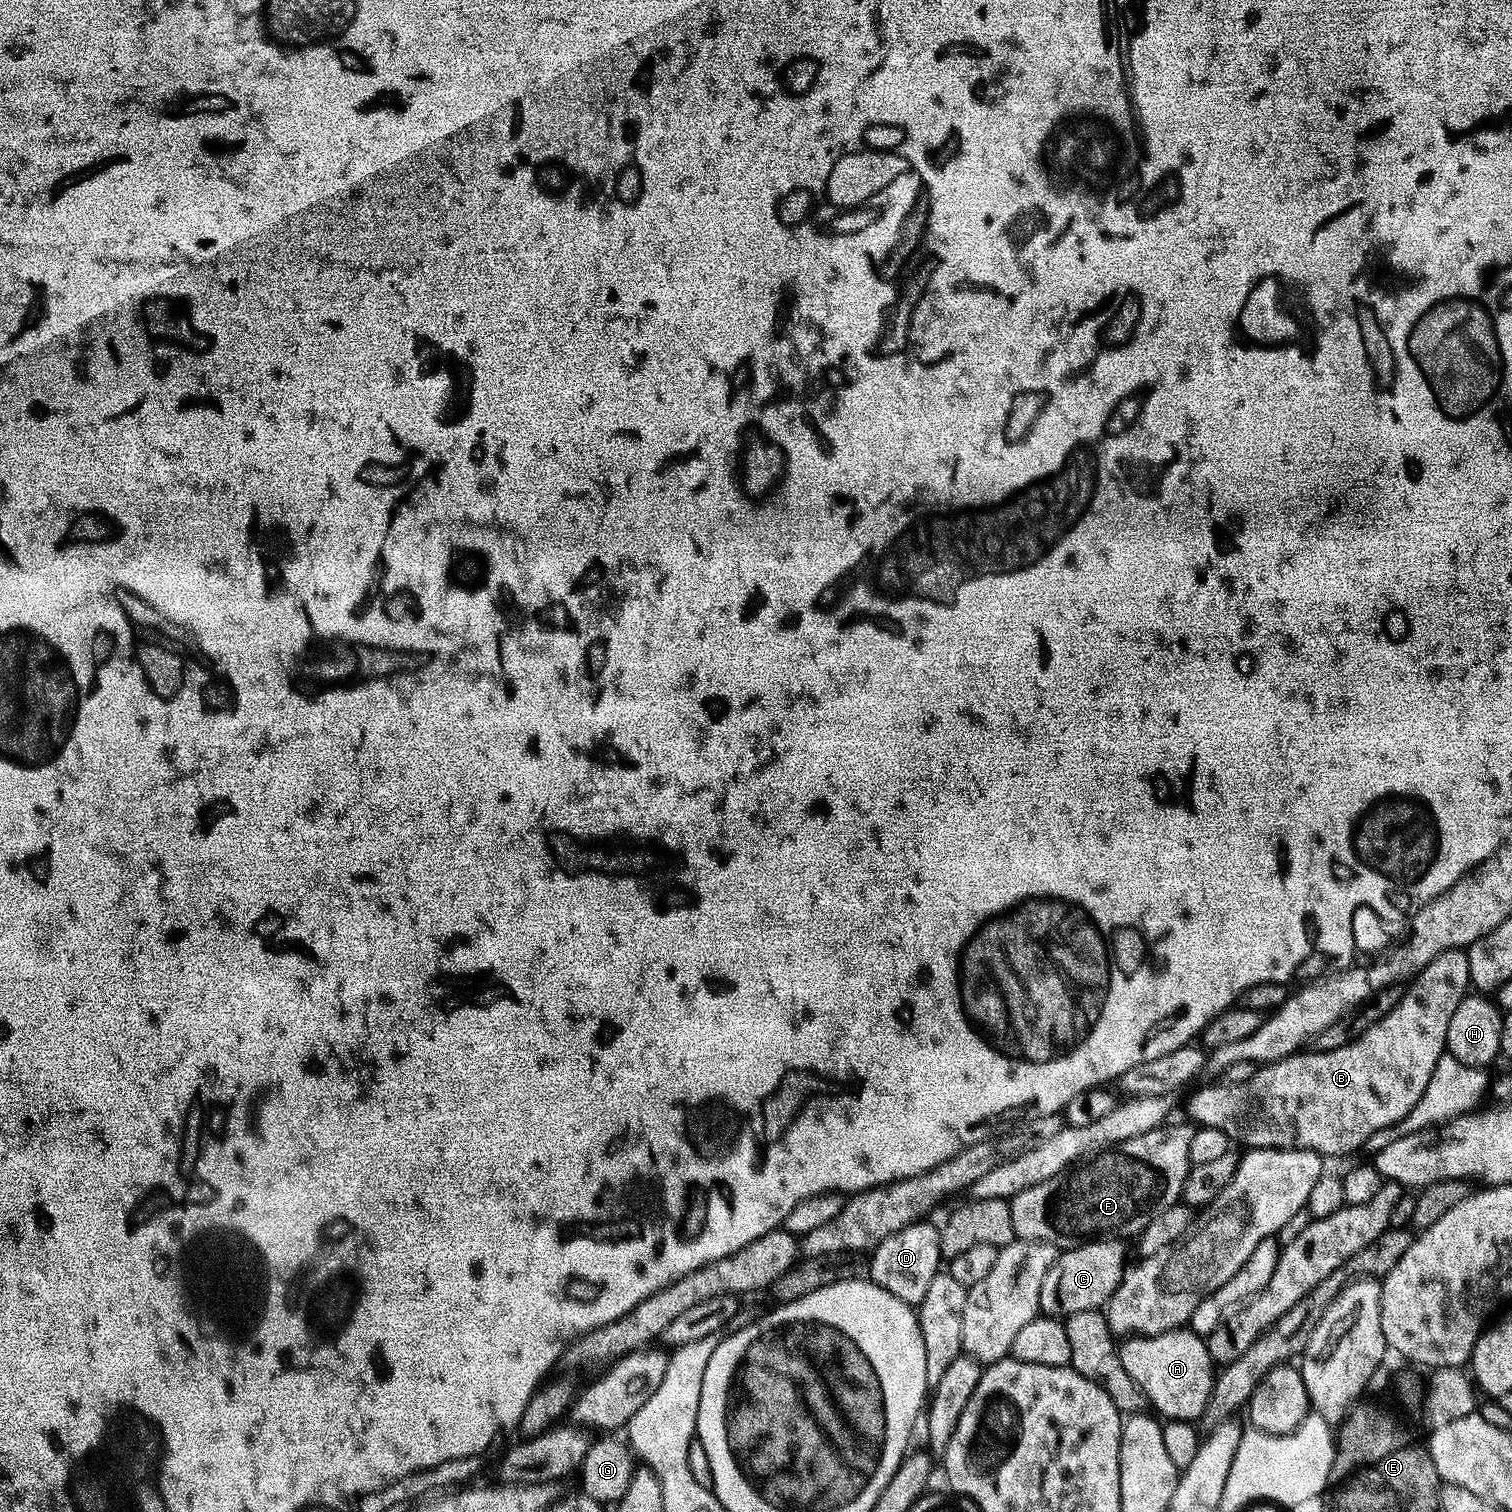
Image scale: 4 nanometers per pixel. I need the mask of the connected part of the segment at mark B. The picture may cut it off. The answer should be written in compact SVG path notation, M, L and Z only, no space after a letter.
M1463 948L1446 950L1442 954L1438 954L1438 958L1434 958L1434 962L1430 962L1430 966L1426 966L1417 976L1412 977L1410 983L1404 989L1402 998L1394 1006L1394 1010L1390 1010L1390 1014L1386 1014L1386 1018L1374 1022L1370 1026L1370 1030L1366 1030L1358 1038L1354 1038L1354 1042L1350 1042L1346 1046L1338 1046L1338 1050L1330 1050L1329 1052L1301 1050L1295 1056L1287 1056L1285 1060L1257 1067L1254 1078L1250 1078L1250 1082L1208 1084L1205 1088L1198 1089L1189 1098L1189 1117L1187 1116L1187 1119L1193 1125L1202 1128L1222 1130L1222 1134L1226 1134L1229 1141L1236 1143L1237 1140L1238 1143L1244 1144L1243 1146L1248 1148L1301 1148L1302 1150L1317 1152L1319 1156L1325 1158L1344 1156L1347 1152L1357 1151L1359 1153L1363 1149L1364 1143L1370 1138L1370 1134L1378 1134L1378 1130L1382 1130L1386 1126L1394 1126L1399 1120L1406 1118L1406 1114L1410 1114L1410 1110L1414 1110L1418 1098L1422 1098L1422 1090L1426 1090L1426 1086L1430 1083L1430 1074L1434 1074L1434 1066L1438 1066L1438 1058L1445 1055L1448 1047L1446 1030L1450 1030L1450 1018L1454 1014L1454 1010L1458 1010L1458 1002L1462 1002L1462 998L1469 995L1471 983L1467 951Z

